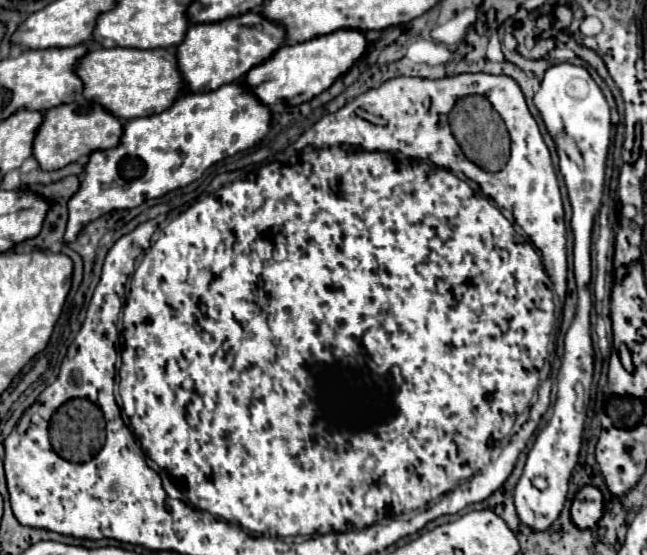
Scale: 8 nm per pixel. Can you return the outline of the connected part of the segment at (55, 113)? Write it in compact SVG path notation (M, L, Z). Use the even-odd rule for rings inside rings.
M78 98L70 104L62 104L44 112L44 120L38 126L32 144L32 156L36 158L42 170L58 170L96 150L108 150L118 146L120 138L122 138L122 122L116 116L106 112L96 102Z

